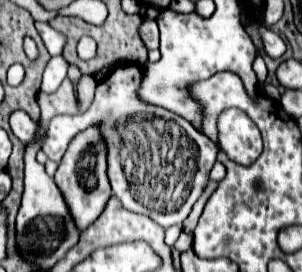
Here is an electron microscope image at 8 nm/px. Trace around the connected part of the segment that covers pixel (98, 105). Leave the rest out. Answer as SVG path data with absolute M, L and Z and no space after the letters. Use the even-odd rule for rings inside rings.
M138 64L116 66L96 88L92 106L78 116L54 116L48 124L48 138L42 146L46 156L60 162L68 142L90 124L100 124L108 142L108 178L112 194L122 206L136 214L150 216L156 224L170 228L182 224L194 202L206 188L210 170L216 162L216 144L200 134L190 122L178 118L158 106L142 104L136 98L136 88L142 78Z

